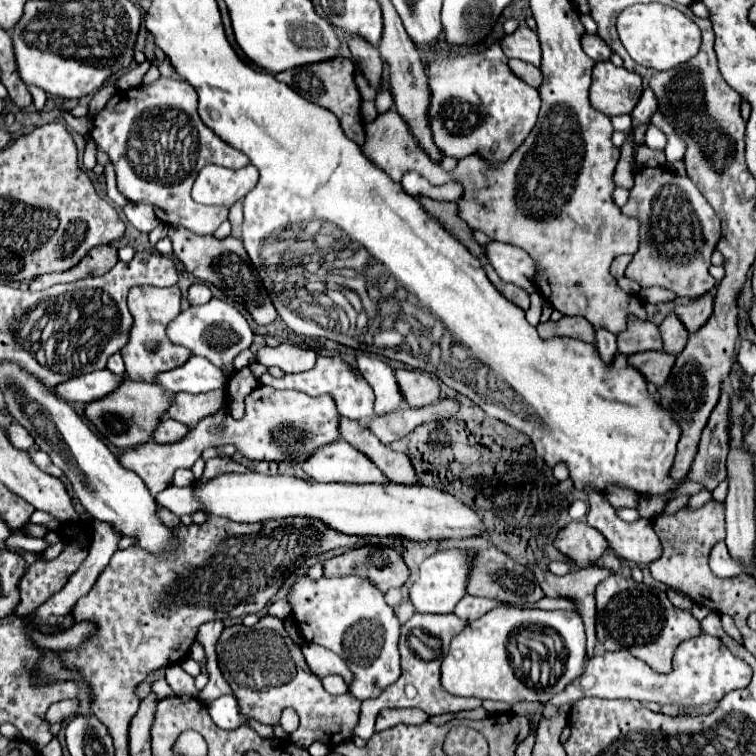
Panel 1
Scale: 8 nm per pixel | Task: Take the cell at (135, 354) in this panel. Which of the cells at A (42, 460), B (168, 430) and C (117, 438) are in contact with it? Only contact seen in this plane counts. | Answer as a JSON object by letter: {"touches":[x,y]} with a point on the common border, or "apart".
{"A":"apart","B":"apart","C":{"touches":[139,380]}}

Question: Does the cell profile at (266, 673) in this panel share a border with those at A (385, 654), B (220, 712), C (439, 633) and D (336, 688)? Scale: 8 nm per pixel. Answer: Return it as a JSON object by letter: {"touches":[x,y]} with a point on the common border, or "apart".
{"A":{"touches":[354,696]},"B":{"touches":[239,707]},"C":{"touches":[358,720]},"D":{"touches":[330,692]}}

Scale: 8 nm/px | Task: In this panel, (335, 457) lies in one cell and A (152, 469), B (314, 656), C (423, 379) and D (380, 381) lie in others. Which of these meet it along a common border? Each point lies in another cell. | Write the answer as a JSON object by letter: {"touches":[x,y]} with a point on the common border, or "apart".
{"A":{"touches":[318,448]},"B":"apart","C":"apart","D":"apart"}

